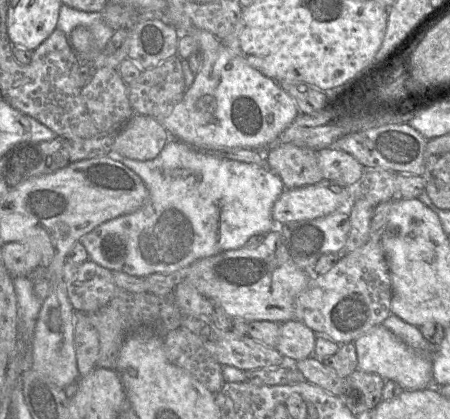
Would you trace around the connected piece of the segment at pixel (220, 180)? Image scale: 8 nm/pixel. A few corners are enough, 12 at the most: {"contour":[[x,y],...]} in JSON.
{"contour":[[170,139],[129,159],[148,199],[80,238],[177,274],[278,226],[270,169]]}

